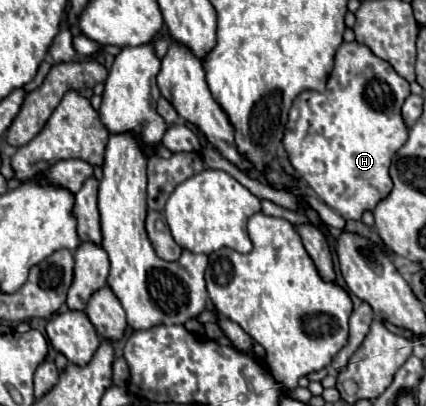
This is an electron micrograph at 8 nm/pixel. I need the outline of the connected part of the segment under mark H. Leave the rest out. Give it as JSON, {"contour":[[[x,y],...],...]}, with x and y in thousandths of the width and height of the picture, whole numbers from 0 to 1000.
{"contour":[[[805,103],[786,133],[786,163],[772,187],[768,222],[711,222],[692,241],[664,320],[664,365],[697,433],[810,542],[847,542],[852,522],[876,522],[885,498],[913,483],[913,468],[923,463],[913,438],[918,389],[960,335],[951,296],[941,291],[941,261],[960,232],[960,202],[941,192],[913,153],[885,143],[843,103]]]}

